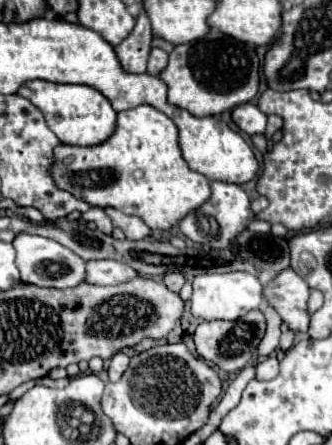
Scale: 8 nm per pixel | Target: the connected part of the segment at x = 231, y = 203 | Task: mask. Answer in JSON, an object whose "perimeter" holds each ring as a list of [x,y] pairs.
{"perimeter":[[[211,182],[211,190],[213,190],[213,196],[201,208],[185,216],[179,222],[179,228],[193,242],[211,246],[213,250],[223,250],[233,244],[239,232],[247,230],[247,226],[253,222],[253,210],[251,210],[251,200],[241,185]]]}

